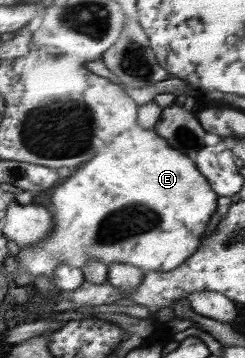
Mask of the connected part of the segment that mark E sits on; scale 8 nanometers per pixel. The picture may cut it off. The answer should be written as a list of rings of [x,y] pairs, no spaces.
[[[136,125],[127,131],[121,132],[108,143],[108,146],[104,150],[100,150],[86,166],[82,166],[74,176],[70,176],[64,184],[60,184],[54,190],[54,194],[52,194],[52,207],[50,209],[50,212],[53,214],[54,227],[52,232],[40,242],[31,244],[27,248],[20,248],[20,262],[18,263],[20,263],[20,266],[26,272],[30,272],[31,283],[34,282],[36,276],[42,275],[47,276],[50,280],[51,274],[59,264],[66,263],[81,269],[91,260],[100,261],[108,266],[116,263],[131,264],[133,267],[141,268],[144,272],[171,271],[173,268],[179,267],[199,247],[201,236],[204,235],[204,230],[206,230],[206,224],[208,224],[210,217],[216,211],[216,202],[219,196],[212,190],[206,177],[199,170],[196,170],[196,164],[186,154],[180,154],[178,150],[170,148],[166,139],[162,138],[156,131],[152,132],[152,130],[140,128],[140,126]]]

